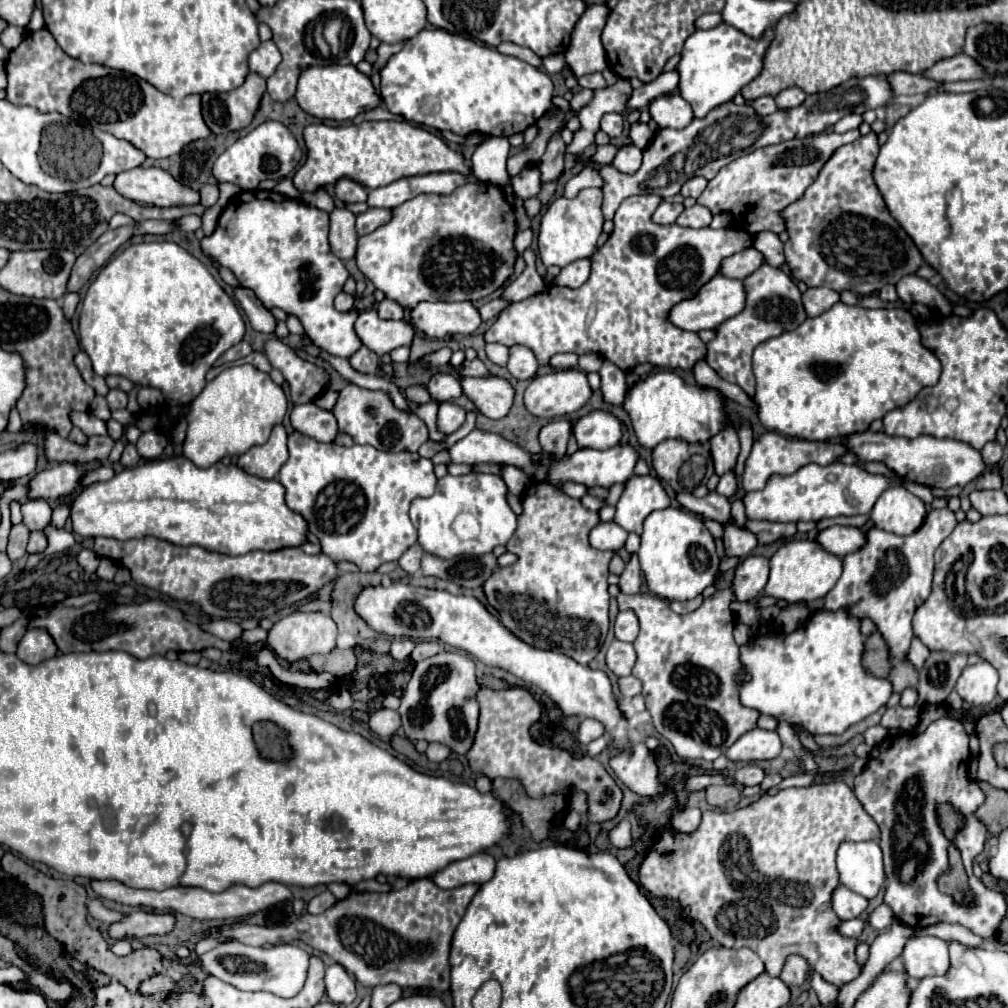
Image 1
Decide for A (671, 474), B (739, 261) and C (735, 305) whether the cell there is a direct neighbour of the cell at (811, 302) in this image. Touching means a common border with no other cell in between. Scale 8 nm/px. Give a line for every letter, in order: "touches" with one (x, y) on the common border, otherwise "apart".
A: apart
B: apart
C: apart

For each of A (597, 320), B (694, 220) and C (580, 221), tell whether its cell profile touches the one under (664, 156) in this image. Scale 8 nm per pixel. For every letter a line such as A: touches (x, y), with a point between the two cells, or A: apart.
A: touches (634, 195)
B: apart
C: touches (602, 203)

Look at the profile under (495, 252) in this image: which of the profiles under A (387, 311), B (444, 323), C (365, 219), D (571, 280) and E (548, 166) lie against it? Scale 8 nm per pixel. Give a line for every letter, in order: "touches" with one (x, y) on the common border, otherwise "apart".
A: touches (396, 301)
B: touches (441, 300)
C: touches (379, 226)
D: apart
E: apart

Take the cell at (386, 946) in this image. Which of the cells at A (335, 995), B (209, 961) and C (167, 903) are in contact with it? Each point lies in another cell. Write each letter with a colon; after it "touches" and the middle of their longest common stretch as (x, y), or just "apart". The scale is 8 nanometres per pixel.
A: touches (347, 971)
B: touches (262, 946)
C: touches (232, 920)

